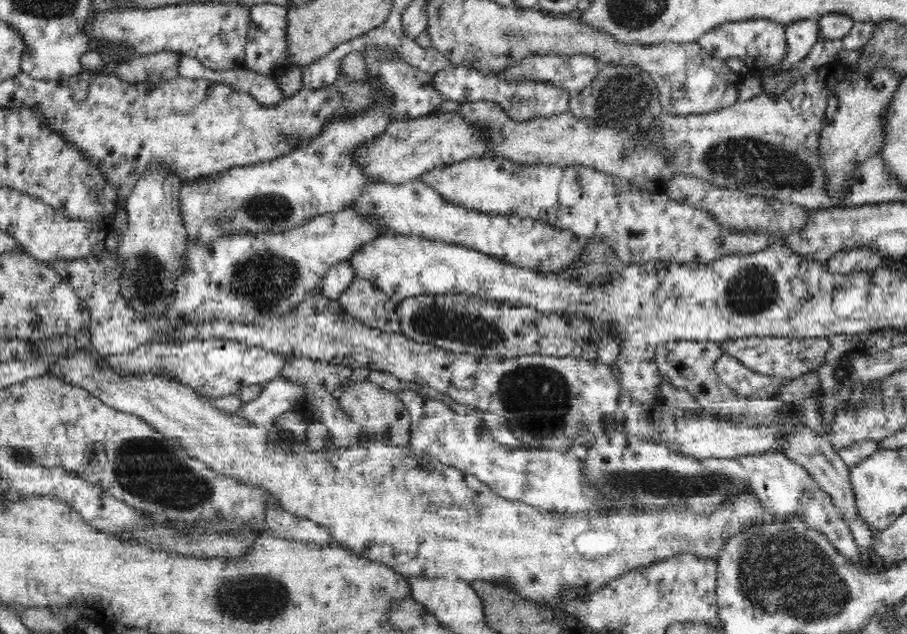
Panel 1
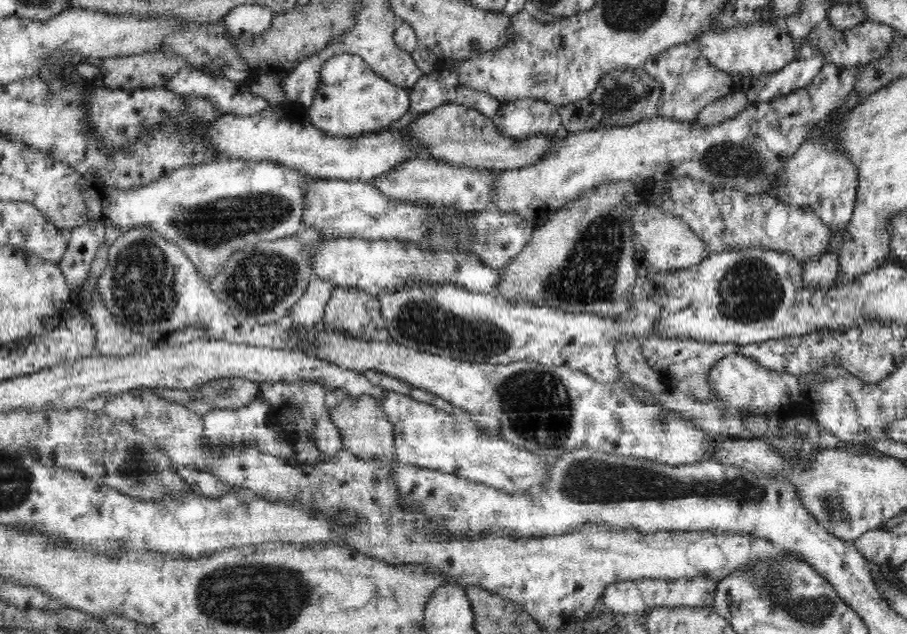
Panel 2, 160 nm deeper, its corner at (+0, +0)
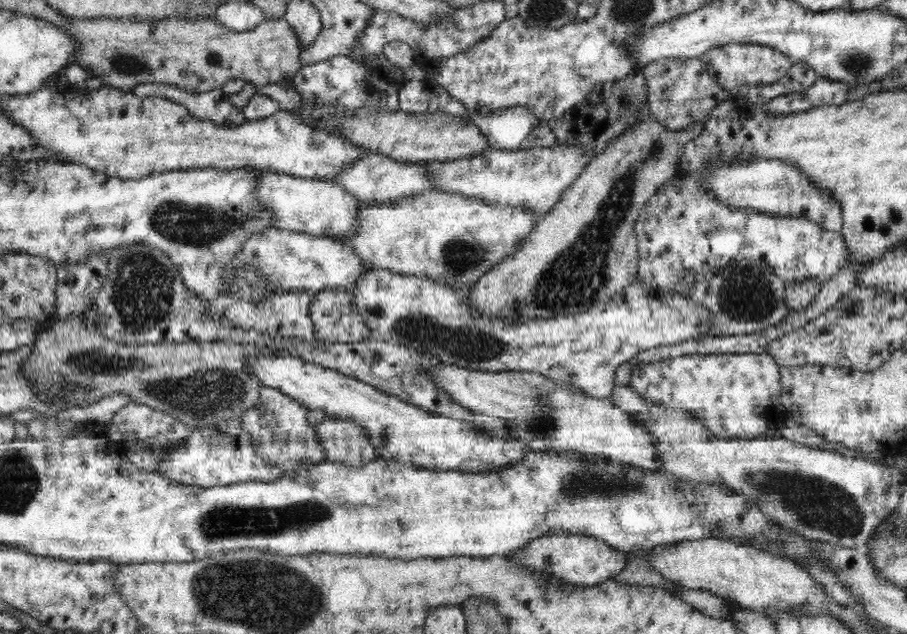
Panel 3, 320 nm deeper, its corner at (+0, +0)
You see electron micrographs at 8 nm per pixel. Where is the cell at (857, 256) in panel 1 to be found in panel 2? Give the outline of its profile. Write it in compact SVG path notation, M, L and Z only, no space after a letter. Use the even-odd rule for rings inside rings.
M824 253L820 257L808 260L804 265L804 283L812 285L815 290L826 290L833 286L838 278L838 256L834 253Z

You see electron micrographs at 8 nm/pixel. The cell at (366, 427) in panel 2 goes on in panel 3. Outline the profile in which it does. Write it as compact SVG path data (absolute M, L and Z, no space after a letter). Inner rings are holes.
M324 418L315 431L325 454L319 460L342 463L351 467L368 464L378 458L377 450L357 422L343 418Z

